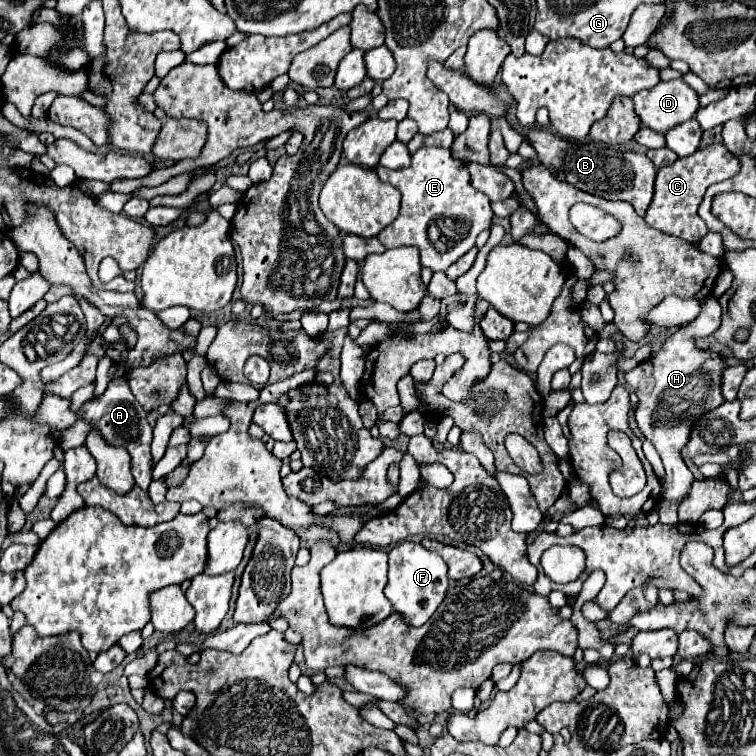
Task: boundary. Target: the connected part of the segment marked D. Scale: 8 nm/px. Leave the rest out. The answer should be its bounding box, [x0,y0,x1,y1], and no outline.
[633,79,699,133]

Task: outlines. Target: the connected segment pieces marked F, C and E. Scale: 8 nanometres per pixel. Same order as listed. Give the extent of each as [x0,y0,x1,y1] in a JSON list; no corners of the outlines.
[[385,541,449,627],[645,143,737,243],[375,147,493,271]]

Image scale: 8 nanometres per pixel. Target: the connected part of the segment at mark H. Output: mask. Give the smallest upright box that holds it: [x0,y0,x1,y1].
[625,295,725,503]

